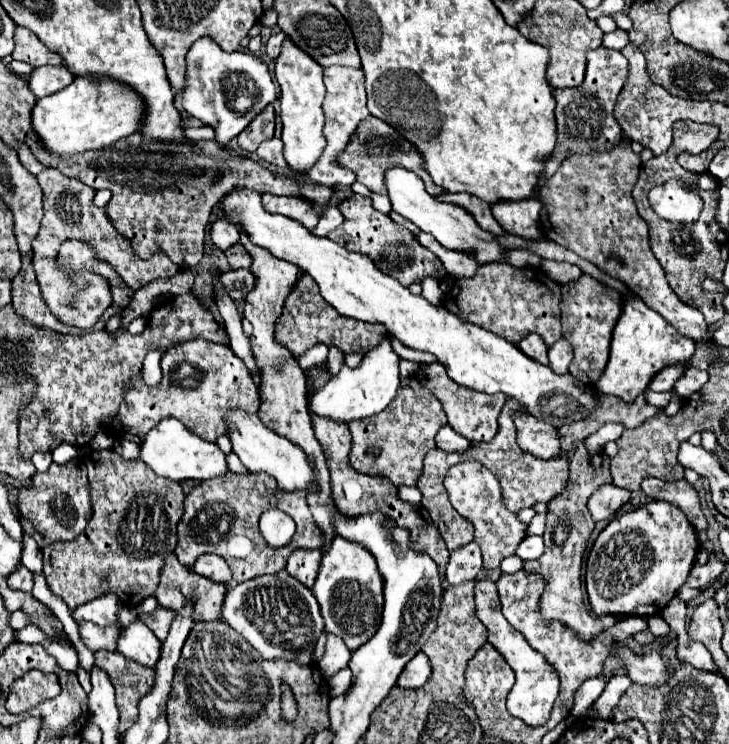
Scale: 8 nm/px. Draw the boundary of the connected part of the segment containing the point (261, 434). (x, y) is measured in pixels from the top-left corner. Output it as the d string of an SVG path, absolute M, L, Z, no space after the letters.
M230 410L226 416L226 436L232 442L232 452L242 460L246 468L250 468L250 472L266 472L274 476L282 490L306 490L314 484L314 472L302 448L290 444L286 438L268 430L256 414L246 414L244 410Z

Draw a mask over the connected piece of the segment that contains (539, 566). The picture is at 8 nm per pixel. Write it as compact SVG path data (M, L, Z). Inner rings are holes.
M578 444L578 448L572 454L570 480L564 488L564 494L558 496L558 500L550 500L548 504L550 510L548 510L548 522L544 532L546 552L538 560L524 562L526 572L540 572L546 580L546 592L542 594L540 600L540 610L544 620L558 620L568 628L574 628L578 632L578 638L586 642L590 642L592 636L600 634L604 628L616 624L616 618L612 616L598 618L586 610L586 604L582 600L582 584L580 584L582 554L586 550L588 536L594 530L594 520L590 518L586 502L594 494L594 490L610 482L612 482L610 458L606 454L590 454L584 444Z

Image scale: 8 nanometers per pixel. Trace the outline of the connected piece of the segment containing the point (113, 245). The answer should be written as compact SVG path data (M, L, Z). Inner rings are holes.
M54 168L42 170L38 176L38 184L44 190L44 218L42 218L42 228L32 242L32 252L34 252L34 264L54 264L58 244L64 240L84 240L94 246L94 258L108 262L116 274L122 278L122 282L132 288L140 290L144 284L159 278L170 278L178 272L178 266L162 254L154 254L150 260L138 260L134 252L130 252L130 244L118 236L116 228L110 226L110 220L106 220L106 210L96 208L92 204L94 190L86 184L82 184L76 178L66 178Z

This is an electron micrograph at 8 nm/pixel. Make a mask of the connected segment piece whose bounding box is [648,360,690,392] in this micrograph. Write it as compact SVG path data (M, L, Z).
M684 360L680 364L672 364L670 368L664 368L662 372L658 372L658 376L654 376L654 380L650 382L648 390L656 390L656 392L672 392L676 380L686 372L686 368L690 366L690 360Z

